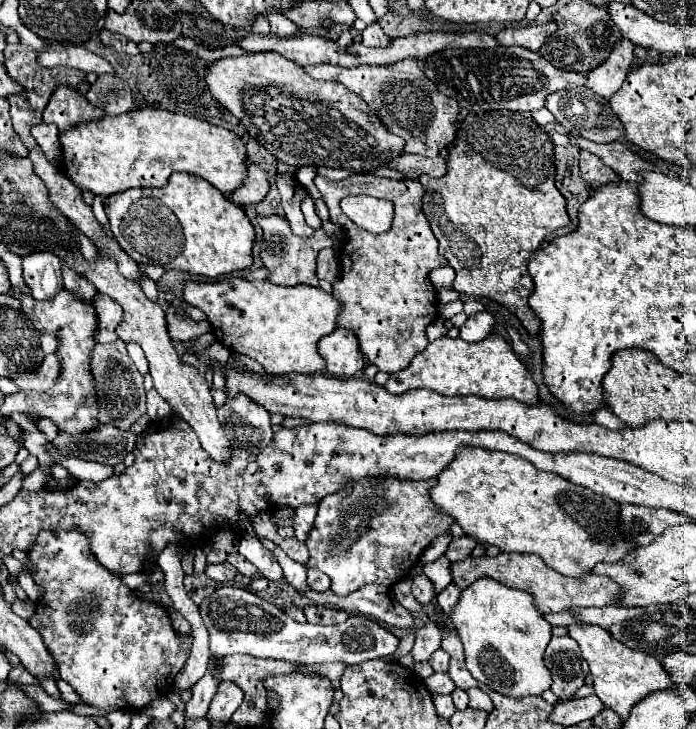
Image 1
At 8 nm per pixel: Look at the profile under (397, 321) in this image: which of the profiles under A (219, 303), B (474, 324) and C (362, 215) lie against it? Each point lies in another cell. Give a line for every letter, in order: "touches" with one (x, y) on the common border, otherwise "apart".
A: touches (339, 310)
B: apart
C: touches (373, 197)

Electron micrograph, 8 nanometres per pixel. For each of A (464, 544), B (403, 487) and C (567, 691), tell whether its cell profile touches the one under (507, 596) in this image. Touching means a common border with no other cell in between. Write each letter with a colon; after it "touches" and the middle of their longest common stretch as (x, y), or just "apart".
A: apart
B: apart
C: touches (546, 665)

